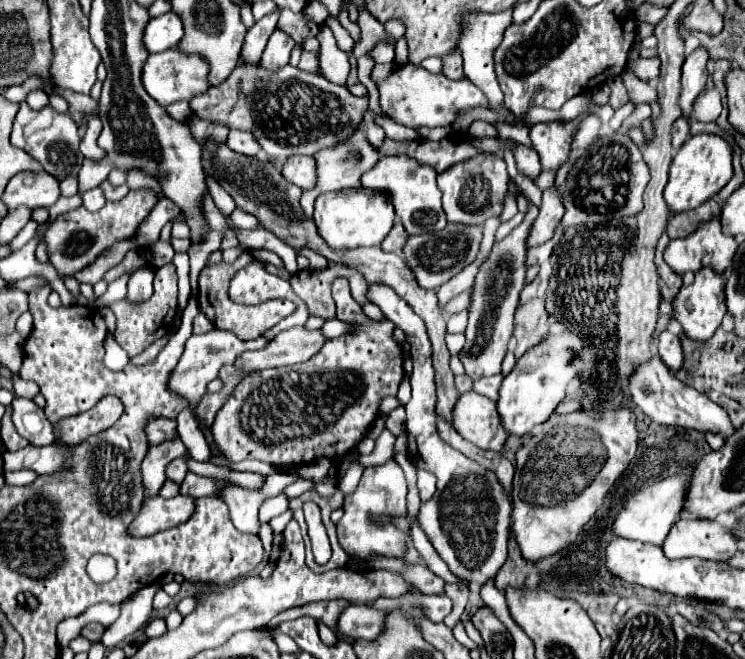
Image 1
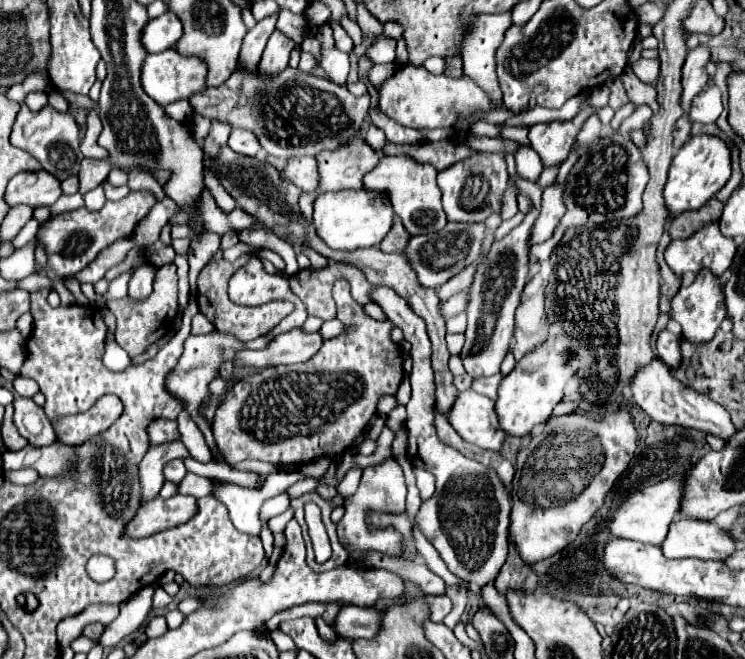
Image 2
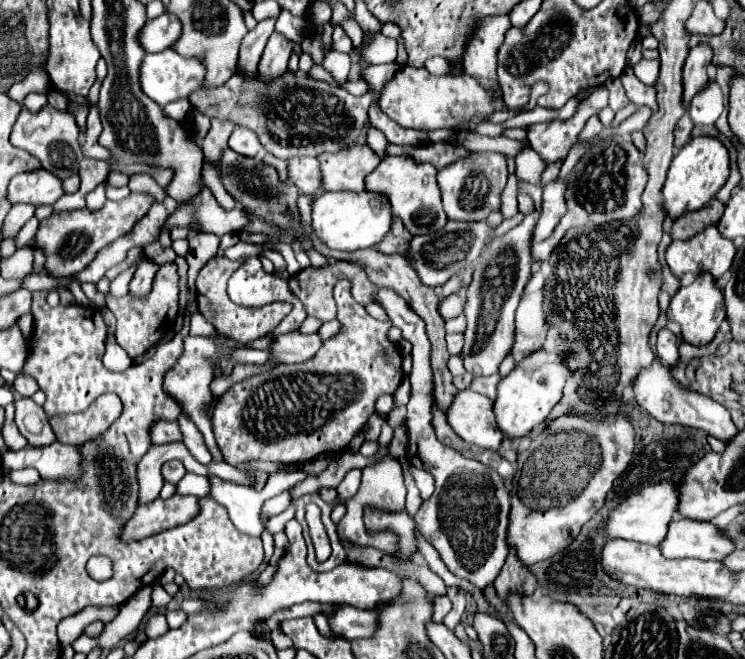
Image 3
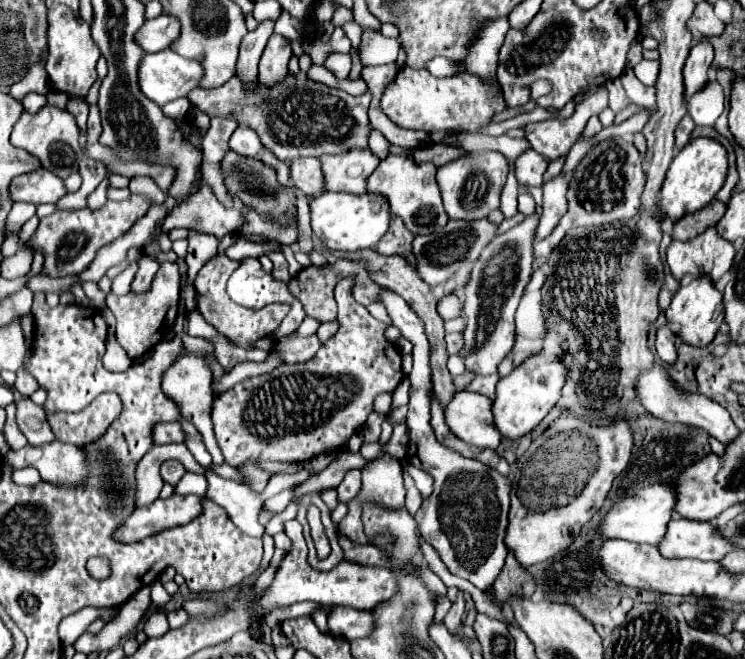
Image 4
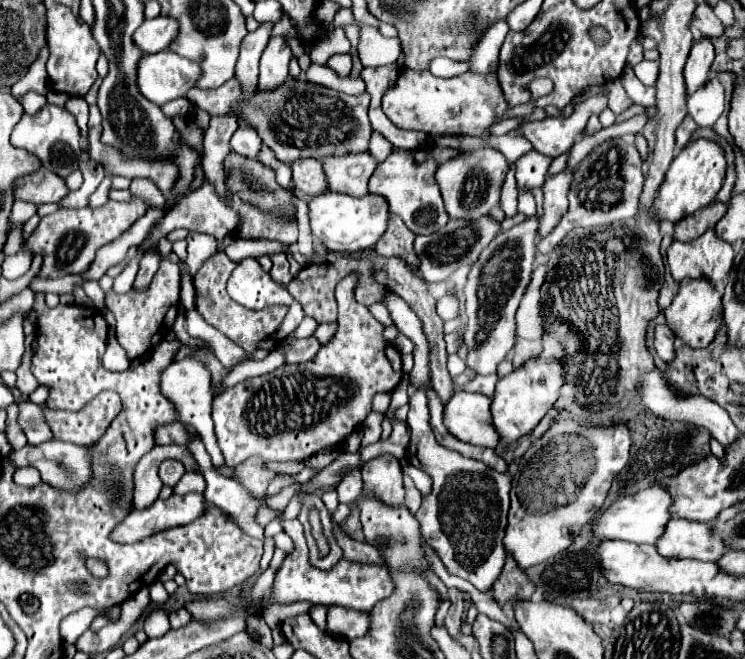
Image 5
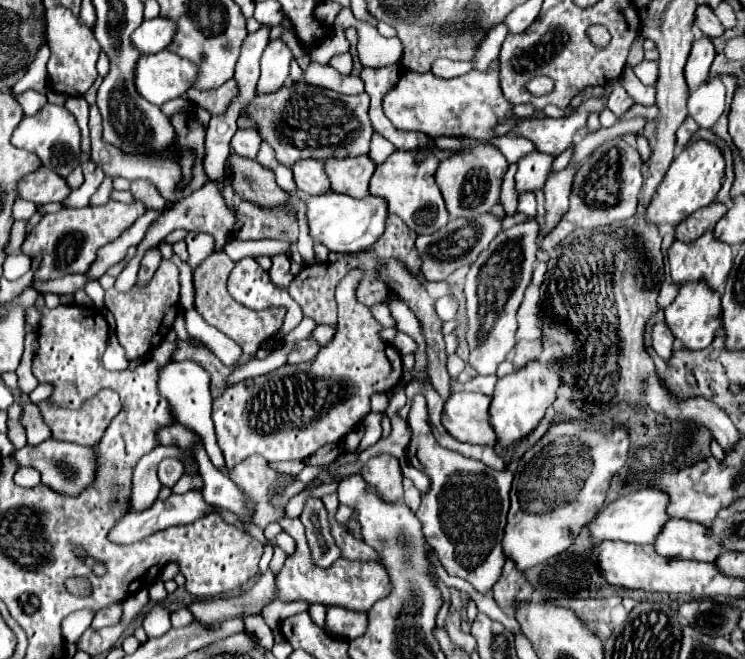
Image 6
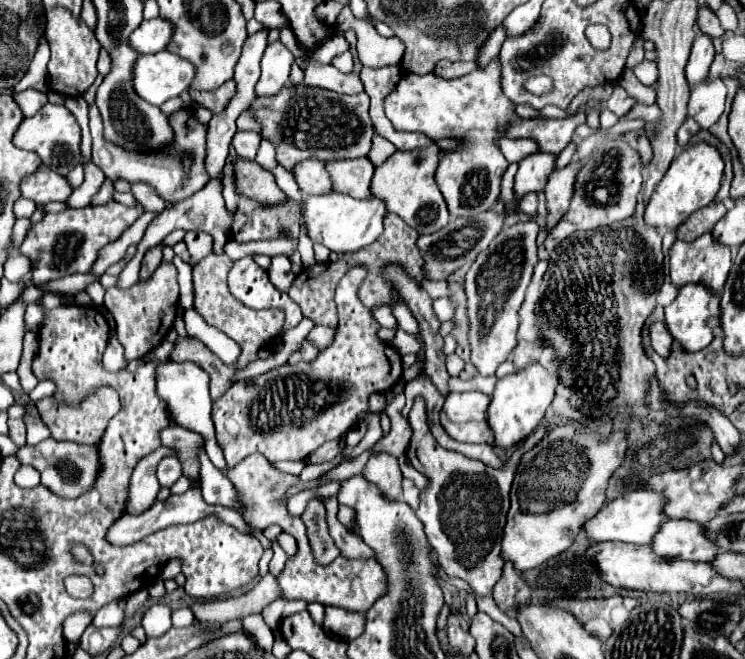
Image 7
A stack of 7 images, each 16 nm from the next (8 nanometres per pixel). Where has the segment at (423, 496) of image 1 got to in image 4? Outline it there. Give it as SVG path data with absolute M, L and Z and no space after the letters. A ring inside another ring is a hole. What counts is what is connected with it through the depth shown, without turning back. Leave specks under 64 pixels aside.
M402 462L402 464L404 464L404 472L412 476L412 480L416 482L416 486L418 486L421 496L426 498L426 496L432 492L432 478L430 478L424 470L418 470L418 468L414 468L414 466L406 464L406 462Z

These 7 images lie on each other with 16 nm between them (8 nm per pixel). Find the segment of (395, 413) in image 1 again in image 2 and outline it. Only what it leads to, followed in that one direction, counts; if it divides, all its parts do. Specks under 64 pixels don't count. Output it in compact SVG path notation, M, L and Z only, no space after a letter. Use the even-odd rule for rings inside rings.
M399 405L394 408L385 418L386 425L396 433L404 424L406 420L406 408Z

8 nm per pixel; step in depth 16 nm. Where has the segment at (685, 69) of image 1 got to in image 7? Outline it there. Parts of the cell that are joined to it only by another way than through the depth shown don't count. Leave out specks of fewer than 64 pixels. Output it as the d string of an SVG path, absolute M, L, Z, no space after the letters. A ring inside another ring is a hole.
M700 32L698 38L694 40L692 54L690 54L690 60L686 66L686 78L688 78L690 86L696 82L702 82L708 76L708 68L712 64L712 58L714 58L712 38L708 34Z

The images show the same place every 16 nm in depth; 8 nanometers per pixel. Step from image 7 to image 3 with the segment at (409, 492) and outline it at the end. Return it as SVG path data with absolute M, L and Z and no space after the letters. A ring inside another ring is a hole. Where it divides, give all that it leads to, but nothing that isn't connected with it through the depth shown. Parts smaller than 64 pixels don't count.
M406 474L406 488L408 488L408 494L406 494L406 510L414 516L422 504L422 498L420 498L420 492L412 480L412 476Z

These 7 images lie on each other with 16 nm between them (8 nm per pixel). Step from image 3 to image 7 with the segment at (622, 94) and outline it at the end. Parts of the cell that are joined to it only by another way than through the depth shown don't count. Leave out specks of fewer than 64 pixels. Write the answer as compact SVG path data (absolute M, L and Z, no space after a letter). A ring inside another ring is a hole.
M616 84L611 97L605 102L605 108L614 112L619 121L625 120L625 115L636 104L636 100L632 100L627 92Z

